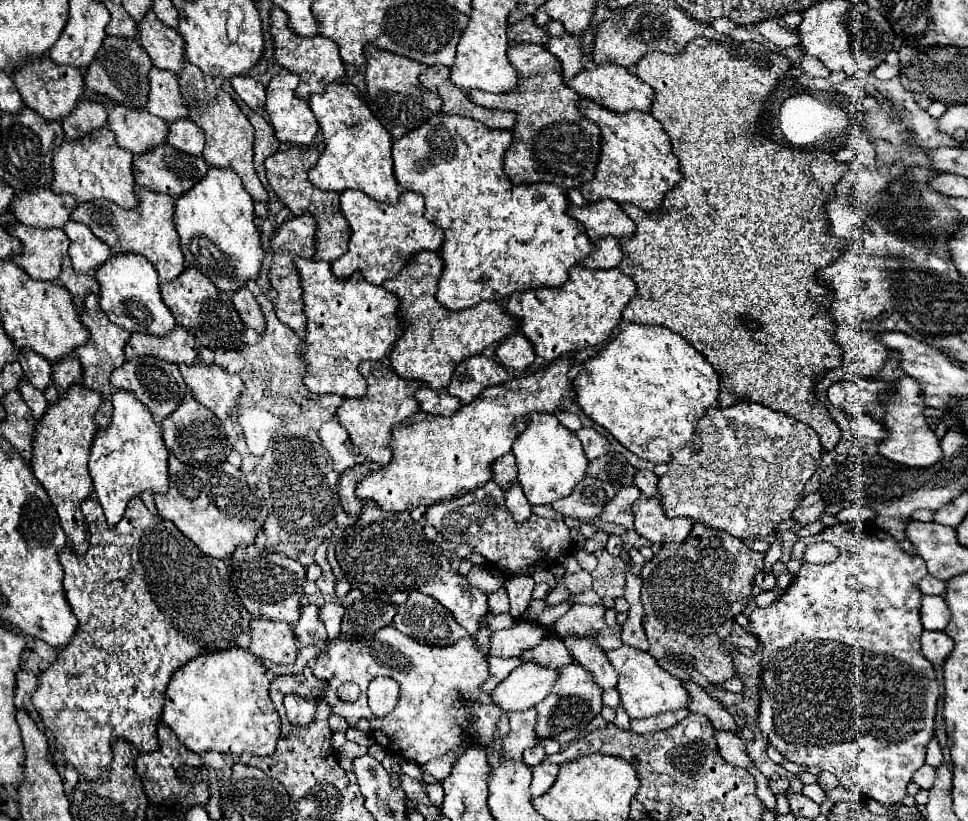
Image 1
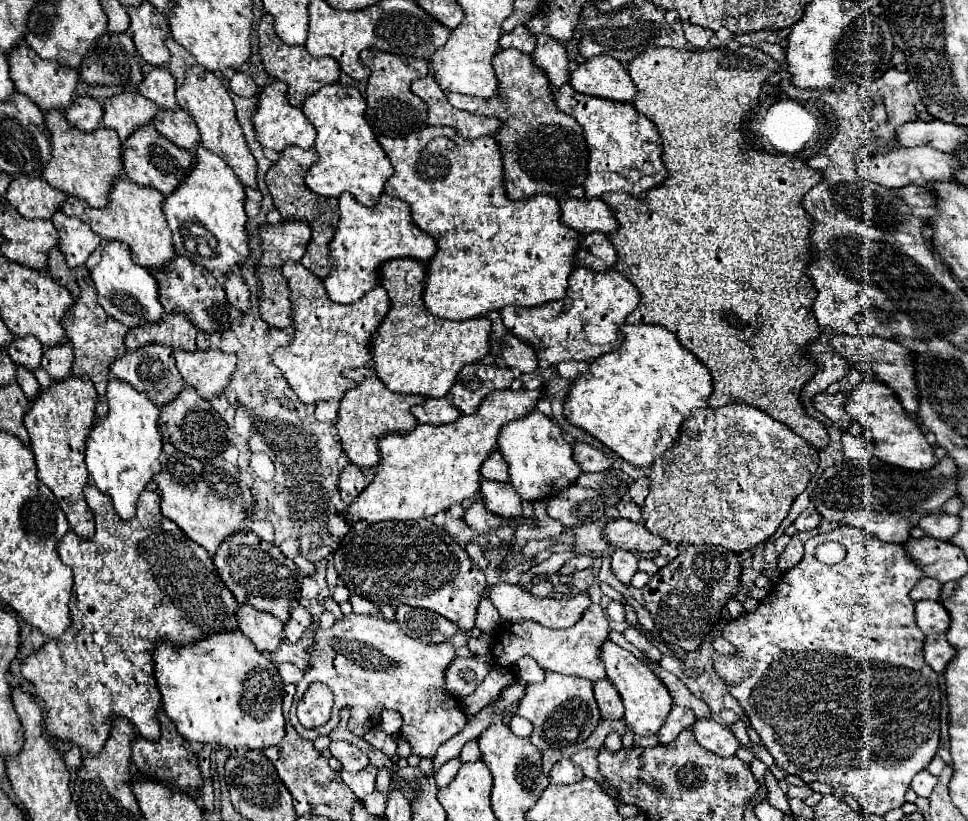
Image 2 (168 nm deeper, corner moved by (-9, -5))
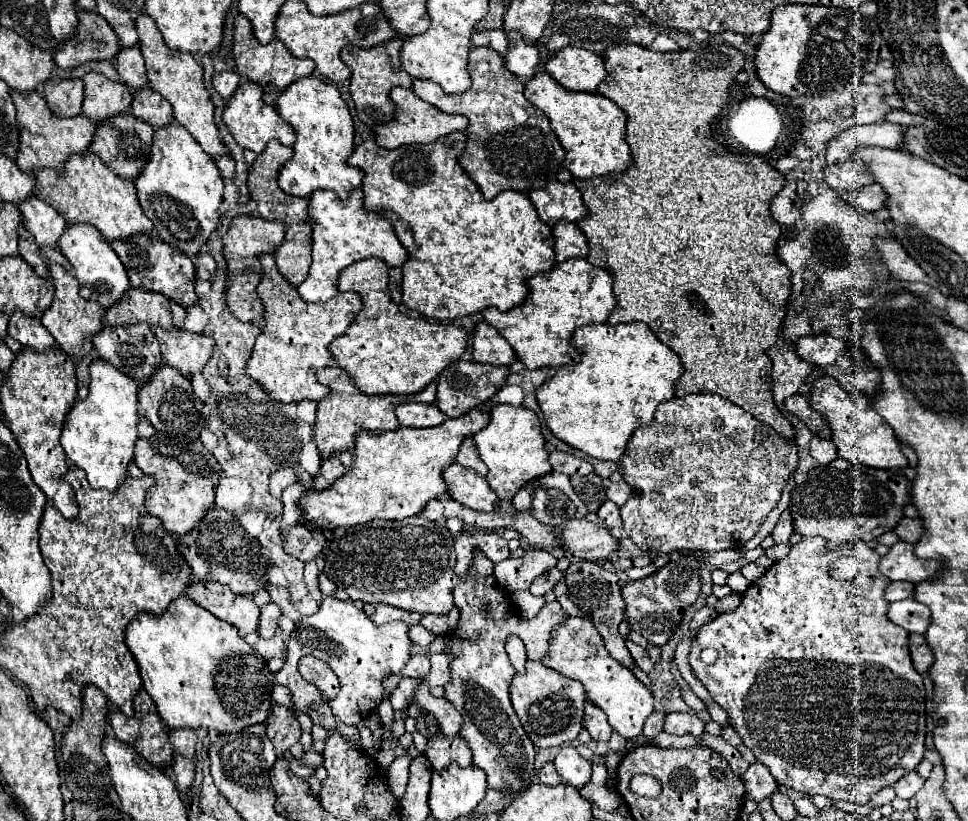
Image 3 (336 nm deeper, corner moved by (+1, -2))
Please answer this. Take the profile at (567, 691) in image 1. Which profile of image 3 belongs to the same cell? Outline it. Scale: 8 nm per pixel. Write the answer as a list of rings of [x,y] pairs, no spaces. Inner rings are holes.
[[[526,663],[526,673],[512,679],[510,699],[524,731],[536,747],[558,747],[572,741],[582,729],[586,701],[584,685],[572,681],[570,677],[560,677],[560,673],[544,667],[542,663]]]

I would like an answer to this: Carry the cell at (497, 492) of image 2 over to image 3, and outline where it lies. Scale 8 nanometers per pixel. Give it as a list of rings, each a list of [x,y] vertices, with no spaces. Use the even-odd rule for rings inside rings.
[[[450,465],[444,471],[444,481],[448,485],[448,493],[464,507],[474,511],[494,511],[498,507],[498,497],[492,493],[488,481],[462,465]]]

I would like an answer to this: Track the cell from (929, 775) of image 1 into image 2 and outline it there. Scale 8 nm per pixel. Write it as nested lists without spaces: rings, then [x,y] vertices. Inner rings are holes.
[[[922,770],[922,772],[912,780],[912,786],[910,786],[910,788],[912,788],[918,796],[928,798],[936,782],[938,782],[938,778],[936,778],[936,776],[932,776],[928,770]]]

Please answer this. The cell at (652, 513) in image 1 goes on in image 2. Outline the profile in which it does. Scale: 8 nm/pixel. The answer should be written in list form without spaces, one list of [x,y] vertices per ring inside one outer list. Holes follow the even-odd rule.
[[[624,518],[610,520],[604,526],[604,538],[612,548],[620,548],[626,552],[656,552],[666,540],[660,536],[650,536],[646,528],[642,528],[642,522],[634,524]]]

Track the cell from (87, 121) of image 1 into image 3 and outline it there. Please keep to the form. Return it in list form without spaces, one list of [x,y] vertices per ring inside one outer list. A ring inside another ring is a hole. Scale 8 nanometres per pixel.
[[[52,79],[44,85],[44,97],[56,117],[76,117],[82,111],[82,89],[84,83],[80,79]]]

